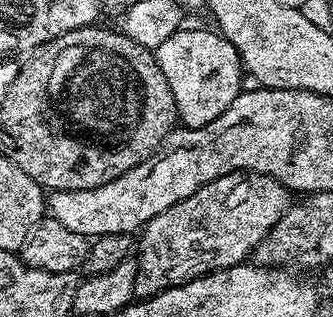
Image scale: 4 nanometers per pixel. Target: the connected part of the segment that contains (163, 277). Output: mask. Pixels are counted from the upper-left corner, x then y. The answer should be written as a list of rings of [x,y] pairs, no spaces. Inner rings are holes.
[[[233,172],[227,176],[216,178],[212,182],[204,184],[202,188],[196,190],[194,194],[188,198],[181,200],[176,206],[172,206],[168,210],[164,210],[164,214],[153,216],[147,223],[145,228],[141,229],[140,237],[142,241],[137,241],[136,244],[136,259],[138,262],[138,273],[134,275],[134,295],[138,298],[149,298],[160,294],[166,288],[178,288],[182,284],[187,284],[189,280],[195,280],[198,276],[206,276],[209,272],[220,272],[225,269],[231,268],[234,264],[241,264],[251,255],[255,244],[262,240],[269,232],[270,227],[276,223],[278,219],[286,212],[288,207],[288,189],[285,184],[274,179],[273,176],[261,176],[259,172]]]

